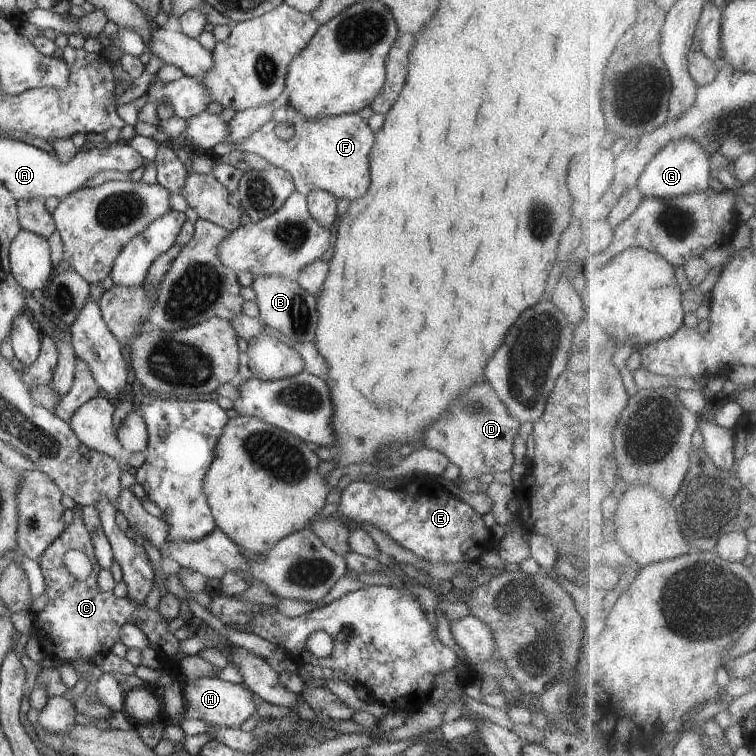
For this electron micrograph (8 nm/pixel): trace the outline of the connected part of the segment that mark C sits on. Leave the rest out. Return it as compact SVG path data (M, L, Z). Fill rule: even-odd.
M76 505L73 509L73 520L66 523L60 536L48 545L48 548L38 557L38 564L43 572L45 591L48 602L44 609L33 614L33 635L40 642L45 655L49 655L61 663L72 663L74 660L86 659L91 663L95 656L110 653L110 648L119 640L119 630L122 625L130 622L132 618L142 620L142 630L148 637L150 647L158 652L163 661L163 668L178 673L180 661L185 655L179 650L180 641L168 632L166 627L170 620L160 616L158 610L154 611L144 605L135 605L127 598L118 598L112 591L100 592L96 578L101 567L94 558L92 538L86 531L82 522L82 511ZM74 549L82 551L90 557L93 564L91 575L84 580L76 578L64 564L64 555Z

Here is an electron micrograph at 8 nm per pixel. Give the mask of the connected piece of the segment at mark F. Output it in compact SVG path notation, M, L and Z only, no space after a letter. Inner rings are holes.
M290 105L277 108L270 120L255 130L248 139L236 143L236 150L254 152L262 156L274 167L280 167L290 173L295 190L305 197L312 189L322 189L337 199L356 200L366 194L371 176L369 156L374 146L375 136L368 122L358 113L332 115L307 119ZM288 122L294 126L294 135L283 141L274 133L276 126Z

